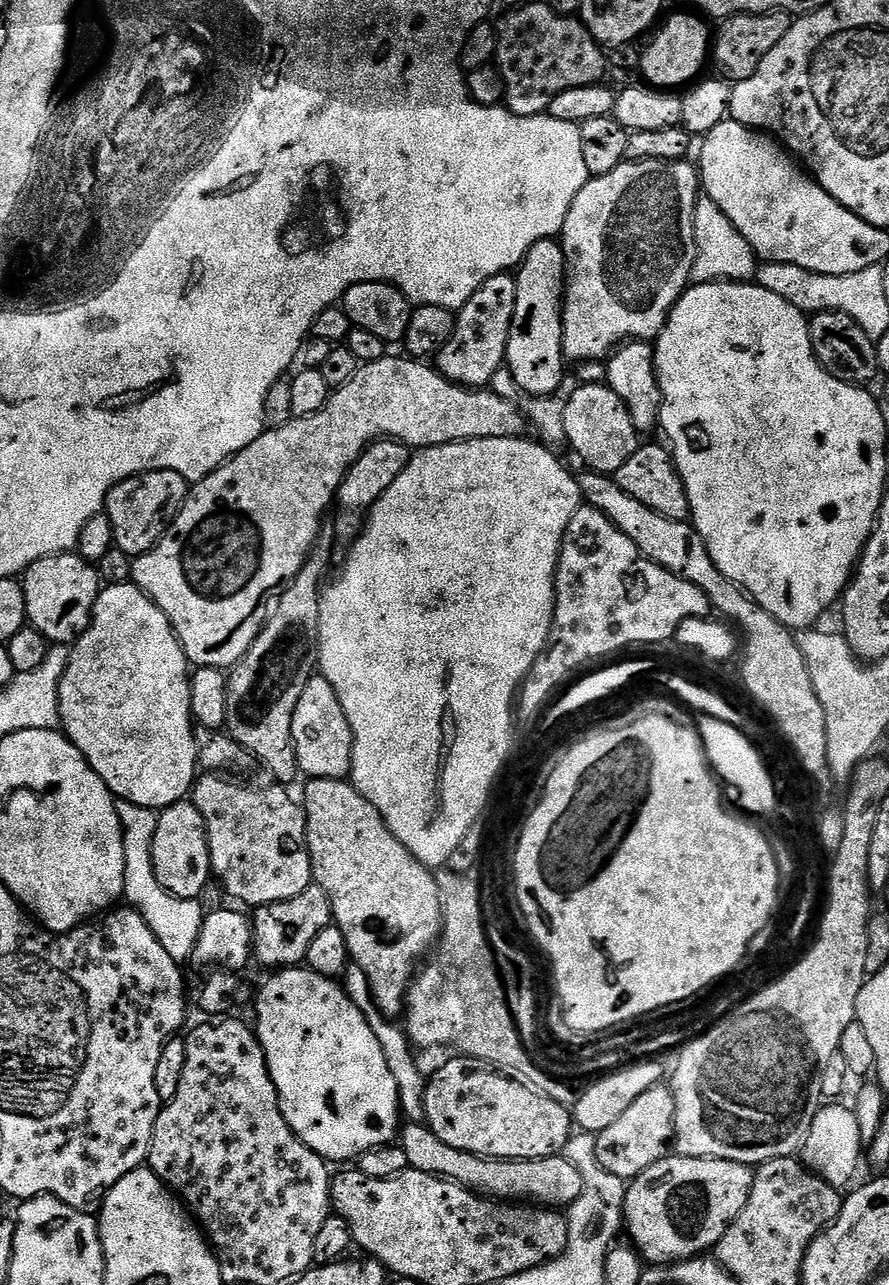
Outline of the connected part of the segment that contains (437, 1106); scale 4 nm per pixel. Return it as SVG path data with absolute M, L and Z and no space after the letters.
M456 1054L453 1057L453 1060L446 1061L433 1076L429 1075L424 1086L426 1126L435 1136L442 1138L442 1142L446 1142L446 1146L454 1146L454 1150L466 1150L475 1156L488 1156L491 1160L541 1160L542 1158L559 1156L563 1153L564 1148L568 1145L569 1136L573 1135L574 1132L574 1116L565 1105L538 1094L534 1089L527 1088L520 1081L511 1080L508 1076L504 1076L501 1072L481 1064L478 1060L473 1060L470 1056Z

